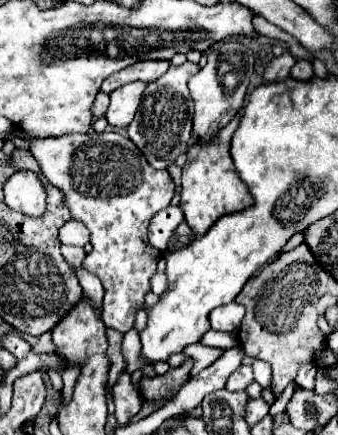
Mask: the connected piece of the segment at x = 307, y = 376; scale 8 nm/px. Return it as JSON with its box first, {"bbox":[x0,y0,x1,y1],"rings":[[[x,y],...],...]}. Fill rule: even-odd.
{"bbox":[295,364,315,390],"rings":[[[309,364],[309,366],[305,366],[303,370],[299,370],[299,376],[295,378],[295,382],[301,386],[301,388],[307,388],[307,390],[311,390],[313,388],[313,380],[315,380],[315,364]]]}

